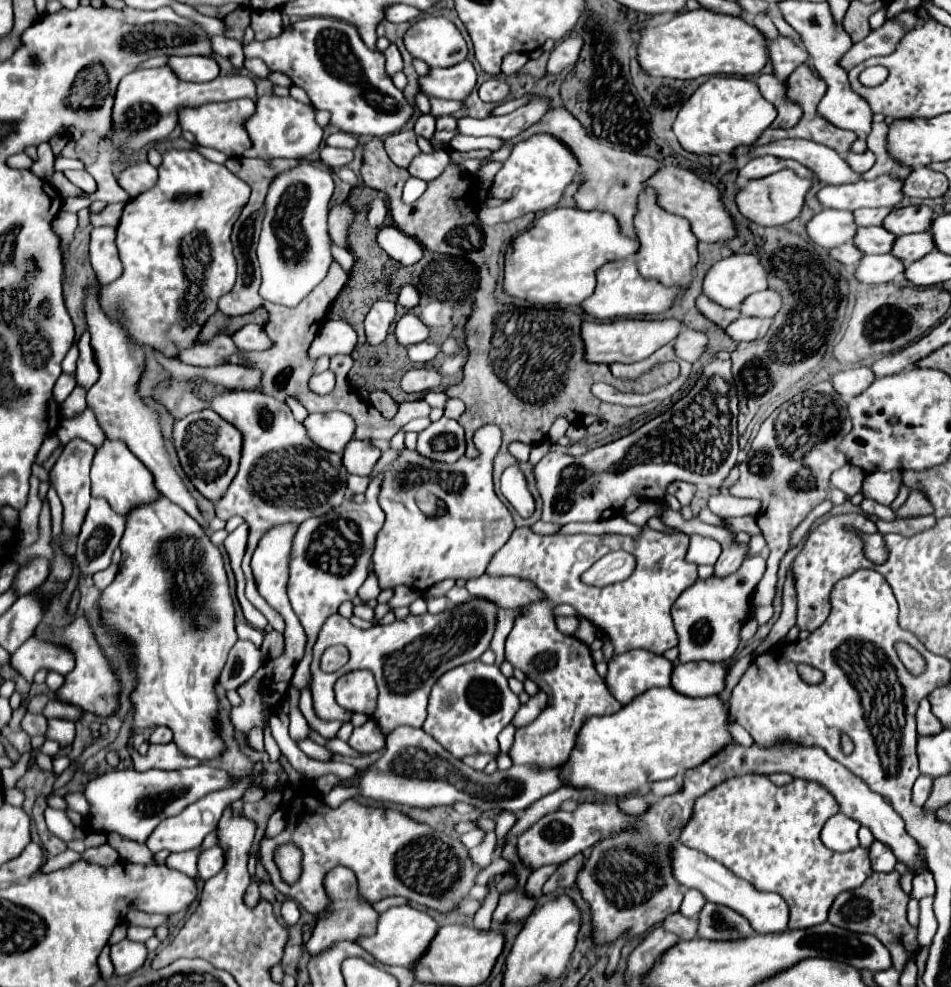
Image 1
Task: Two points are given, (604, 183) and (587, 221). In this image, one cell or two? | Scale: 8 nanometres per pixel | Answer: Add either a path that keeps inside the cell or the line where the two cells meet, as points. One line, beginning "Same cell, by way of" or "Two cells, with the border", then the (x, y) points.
Two cells, with the border (573, 205), (580, 208), (580, 210), (597, 210), (614, 214), (620, 223), (621, 231), (630, 238), (637, 239)

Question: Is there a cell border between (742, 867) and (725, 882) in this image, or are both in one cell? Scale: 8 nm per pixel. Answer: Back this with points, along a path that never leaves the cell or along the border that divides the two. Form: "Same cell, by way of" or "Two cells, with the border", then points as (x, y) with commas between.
Two cells, with the border (679, 843), (704, 852), (712, 860), (723, 864), (738, 878), (749, 882), (756, 890), (776, 893), (782, 896), (789, 908), (788, 929)

